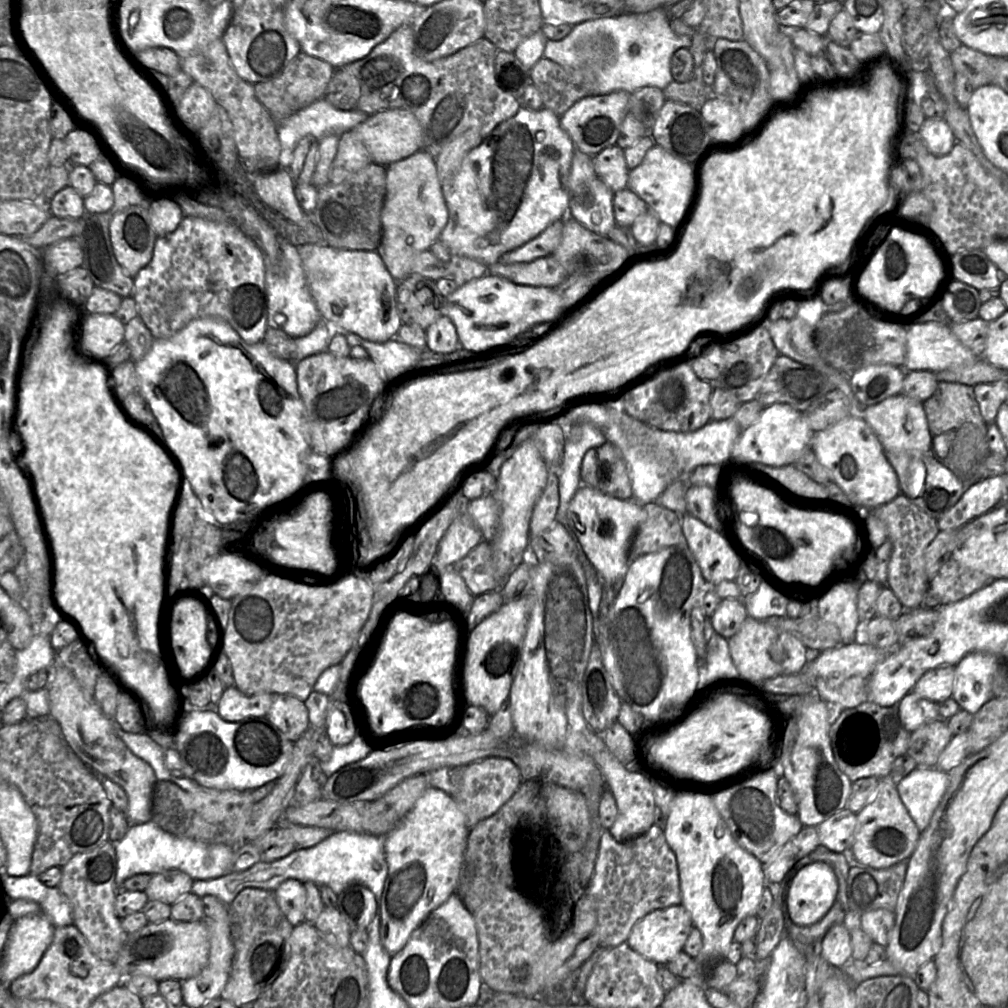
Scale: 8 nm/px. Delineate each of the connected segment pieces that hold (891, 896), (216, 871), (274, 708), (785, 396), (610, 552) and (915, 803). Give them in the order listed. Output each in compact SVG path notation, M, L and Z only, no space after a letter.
M907 859L883 869L850 866L847 879L848 907L859 914L876 909L894 912L907 866Z
M153 819L143 824L131 824L123 839L113 844L117 858L115 885L118 890L123 889L124 881L135 874L153 875L167 870L181 870L195 881L215 879L233 872L235 846L174 836Z
M287 694L274 696L267 718L294 743L310 726L308 709L305 703L295 696Z
M779 354L770 371L764 377L762 386L755 399L763 407L781 403L787 404L799 412L804 412L818 399L834 389L835 387L828 376L816 367L802 364Z
M581 484L568 505L566 528L577 538L584 554L596 569L601 580L607 583L614 583L616 580L624 580L629 566L628 551L631 540L639 525L646 518L647 512L645 507L635 500L620 500Z
M917 767L897 779L899 797L922 832L929 824L948 785L948 774L937 768Z

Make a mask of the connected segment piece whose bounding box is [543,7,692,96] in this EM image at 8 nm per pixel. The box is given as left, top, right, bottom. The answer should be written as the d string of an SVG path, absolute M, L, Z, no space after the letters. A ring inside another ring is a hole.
M662 7L646 13L622 13L616 17L599 18L575 25L571 33L562 40L546 42L543 58L570 70L590 67L597 79L597 93L593 96L610 94L618 90L632 94L646 86L661 90L666 88L673 81L670 71L672 55L681 48L689 49L691 43L691 37L679 35L671 29L667 8ZM596 34L609 36L616 46L615 61L608 67L587 66L585 61L577 55L575 49L577 41L584 36Z

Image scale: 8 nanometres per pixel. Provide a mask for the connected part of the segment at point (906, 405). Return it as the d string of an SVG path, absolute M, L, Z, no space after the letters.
M900 393L878 404L868 406L864 411L863 419L876 434L885 451L931 451L932 438L921 401Z

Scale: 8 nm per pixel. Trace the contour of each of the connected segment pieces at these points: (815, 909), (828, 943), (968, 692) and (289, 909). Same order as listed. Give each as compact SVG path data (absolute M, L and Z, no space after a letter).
M813 862L802 867L788 889L788 912L792 921L809 926L831 909L838 893L838 880L830 865Z
M843 923L833 925L821 942L822 957L836 968L842 968L852 960L851 934Z
M971 652L955 665L951 698L961 709L974 715L993 697L992 679L999 656Z
M288 879L274 891L276 901L288 921L295 927L306 922L306 889L304 883Z

